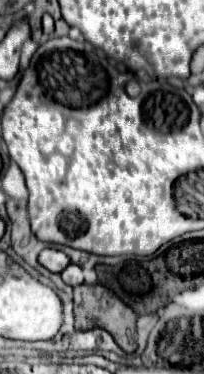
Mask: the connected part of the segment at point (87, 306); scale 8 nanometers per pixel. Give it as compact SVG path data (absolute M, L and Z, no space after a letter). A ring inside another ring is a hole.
M81 284L75 288L75 328L77 330L89 330L89 328L105 328L115 342L127 352L135 352L137 344L135 344L135 322L137 322L137 314L123 304L111 290L107 290L101 284Z

